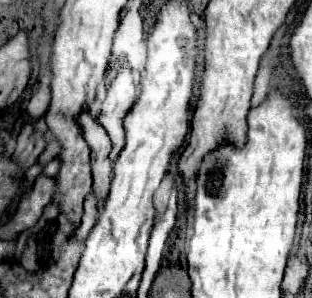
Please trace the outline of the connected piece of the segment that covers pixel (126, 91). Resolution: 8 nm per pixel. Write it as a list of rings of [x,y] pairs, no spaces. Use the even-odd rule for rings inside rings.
[[[124,64],[108,88],[106,100],[102,104],[102,116],[100,116],[100,124],[104,126],[104,130],[112,140],[112,152],[110,152],[112,162],[118,158],[120,150],[124,148],[126,142],[124,116],[126,112],[130,112],[130,104],[134,102],[134,98],[136,98],[134,74],[132,68]]]

